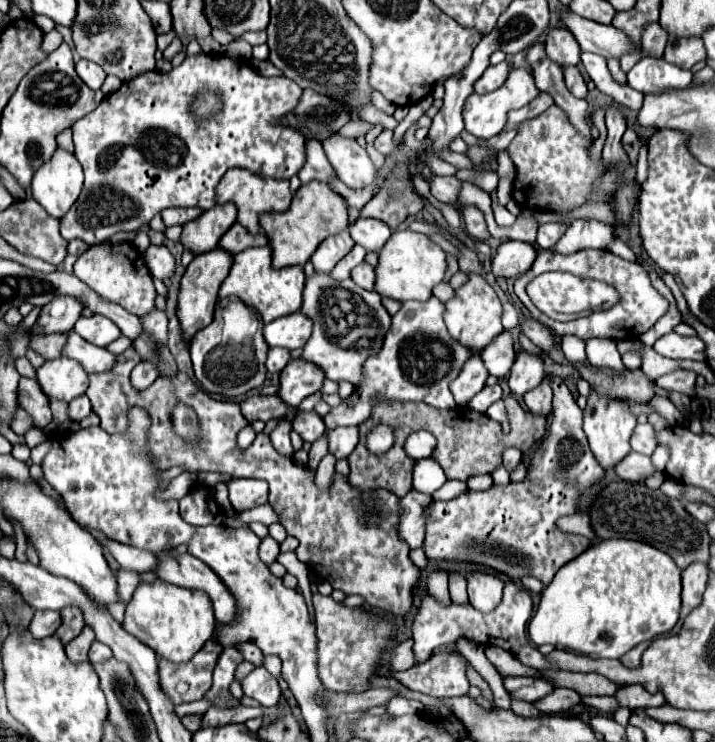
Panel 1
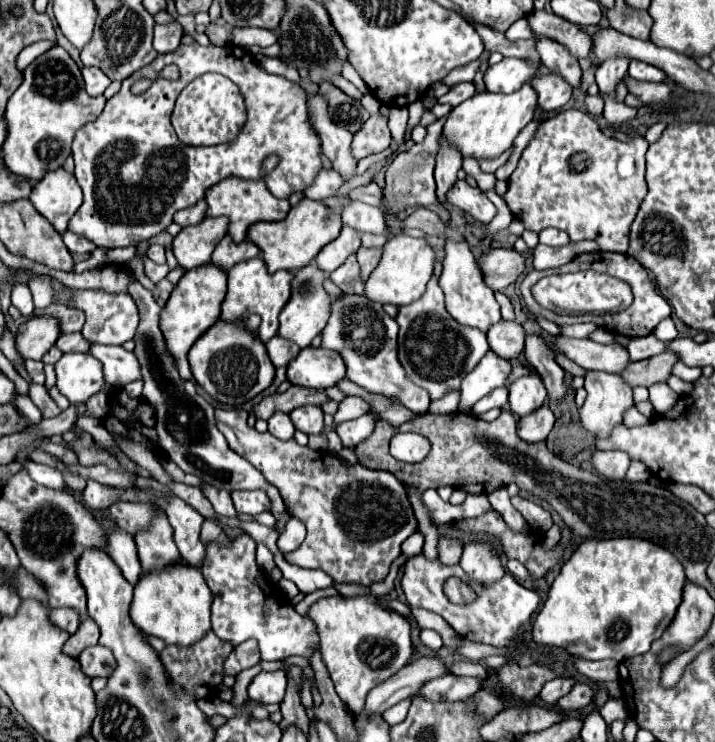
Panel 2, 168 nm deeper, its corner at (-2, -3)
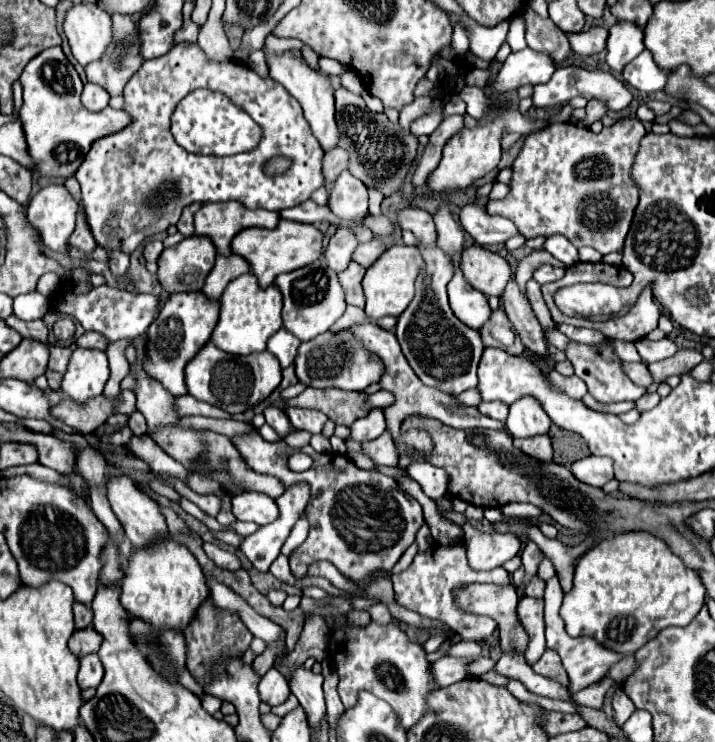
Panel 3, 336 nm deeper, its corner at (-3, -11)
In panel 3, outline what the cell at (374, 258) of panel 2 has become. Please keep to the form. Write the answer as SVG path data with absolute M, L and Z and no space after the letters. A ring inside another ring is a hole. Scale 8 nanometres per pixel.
M372 240L368 244L360 244L360 248L354 252L354 262L358 262L360 266L364 268L370 268L378 258L380 254L384 254L386 246L382 244L382 240Z

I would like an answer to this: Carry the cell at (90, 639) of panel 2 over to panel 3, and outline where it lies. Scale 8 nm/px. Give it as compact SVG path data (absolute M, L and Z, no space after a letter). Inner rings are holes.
M88 626L88 628L84 628L84 630L76 630L76 632L72 634L72 638L68 640L70 652L72 652L74 656L78 656L78 658L80 658L80 656L86 656L86 654L92 654L92 652L98 652L100 644L102 644L100 634L98 634L92 626Z

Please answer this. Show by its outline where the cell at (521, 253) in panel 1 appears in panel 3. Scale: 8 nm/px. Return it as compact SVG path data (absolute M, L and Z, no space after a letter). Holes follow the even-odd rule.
M478 246L464 250L462 268L466 280L484 296L502 296L506 284L514 278L506 258Z

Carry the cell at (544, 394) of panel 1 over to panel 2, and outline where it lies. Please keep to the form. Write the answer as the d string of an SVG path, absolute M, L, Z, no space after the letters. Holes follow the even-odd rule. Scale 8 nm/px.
M545 404L539 410L535 410L533 414L523 416L517 424L519 424L519 428L517 428L519 438L533 444L533 442L541 442L547 438L547 434L551 432L551 428L555 424L555 416Z

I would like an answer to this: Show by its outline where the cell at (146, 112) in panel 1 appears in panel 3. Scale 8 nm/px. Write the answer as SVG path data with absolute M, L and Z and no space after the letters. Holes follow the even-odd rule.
M180 42L172 48L172 52L146 60L142 68L132 76L132 80L124 88L124 112L130 116L130 124L124 126L120 132L108 134L104 138L98 138L80 168L76 170L76 180L82 186L82 210L86 216L86 222L92 230L92 236L98 246L120 250L124 254L132 254L138 246L142 246L148 238L168 230L168 226L176 224L180 220L182 210L192 202L228 202L238 200L246 208L266 208L266 210L284 210L298 206L306 202L314 190L322 188L326 184L322 174L322 158L324 152L314 138L312 130L308 128L308 122L304 120L300 112L300 104L296 98L286 92L282 84L276 84L272 78L260 78L254 70L250 70L246 64L238 64L234 60L226 62L214 62L210 60L204 50L198 44ZM196 88L212 88L224 92L234 104L242 106L244 112L250 114L250 118L260 124L262 138L258 146L250 152L234 154L234 156L196 156L190 152L184 152L170 134L170 116L176 108L176 104L192 90ZM272 156L286 156L292 160L292 166L280 174L280 176L266 176L264 164Z

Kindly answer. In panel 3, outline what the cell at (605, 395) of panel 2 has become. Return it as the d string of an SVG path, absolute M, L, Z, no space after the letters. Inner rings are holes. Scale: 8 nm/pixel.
M572 342L566 350L566 358L572 362L574 366L574 374L584 380L584 384L588 386L588 392L602 404L612 404L612 402L624 402L624 400L638 400L640 396L644 396L646 388L632 384L632 380L628 380L628 376L624 376L622 368L620 368L620 360L616 354L612 354L610 348L592 348L586 344L578 344Z

